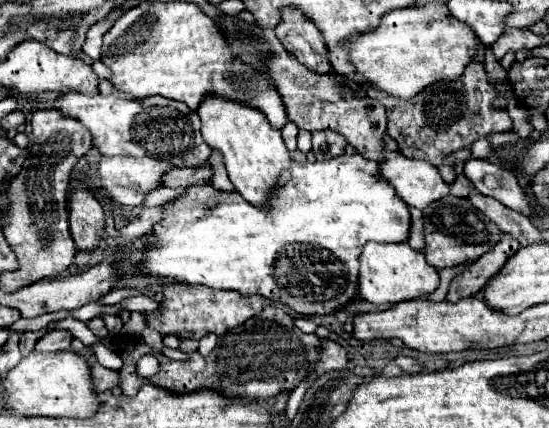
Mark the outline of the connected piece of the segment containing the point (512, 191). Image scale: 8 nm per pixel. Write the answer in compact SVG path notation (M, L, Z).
M467 160L463 166L463 174L475 184L481 194L497 198L511 210L523 212L527 216L533 214L533 208L529 206L529 200L519 186L515 174L501 164L489 160Z

